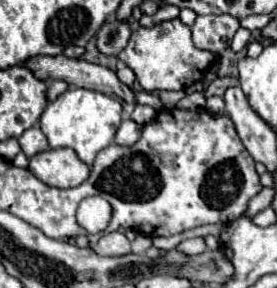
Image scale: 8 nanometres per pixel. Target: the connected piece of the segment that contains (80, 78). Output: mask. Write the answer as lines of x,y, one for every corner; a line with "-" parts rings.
64,55
30,59
24,65
30,67
34,75
38,75
40,79
46,79
46,81
62,79
76,87
102,91
106,95
116,95
126,103
136,103
134,89
120,83
116,73
110,71
108,67
92,65
92,63
86,63
84,59
66,59

